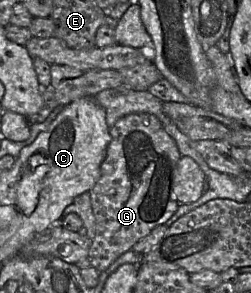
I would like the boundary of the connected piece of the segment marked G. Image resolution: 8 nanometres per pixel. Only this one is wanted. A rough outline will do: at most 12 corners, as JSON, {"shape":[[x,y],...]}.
{"shape":[[153,114],[109,132],[89,191],[99,273],[180,205]]}

